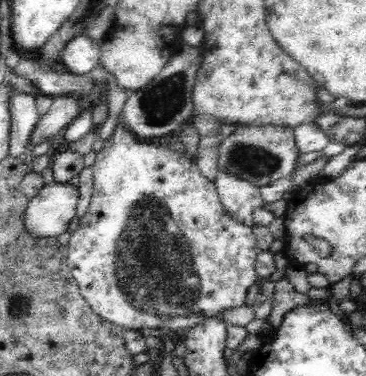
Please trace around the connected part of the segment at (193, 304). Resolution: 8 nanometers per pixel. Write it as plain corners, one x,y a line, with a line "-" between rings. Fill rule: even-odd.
122,120
113,130
113,134
105,141
101,150
97,151
97,158
93,165
94,183
92,184
91,200
87,212
80,217
80,224
71,236
69,242
69,256
67,264
71,268
71,274
75,276
80,294
83,294
88,306
95,314
103,320
107,320
121,328
132,330
142,330
144,328
170,328
172,331
187,326
196,326
211,316
219,316
221,310
241,306
247,296
247,288
257,282
258,276
255,272
255,256
260,249
256,244
253,228
248,228
247,224
239,223
239,220
229,216
227,210
223,208
219,201
218,192
215,191
214,182
209,181
196,166
195,162
189,160
182,153
157,152
158,146
153,144
141,144
137,142
135,135
127,129

